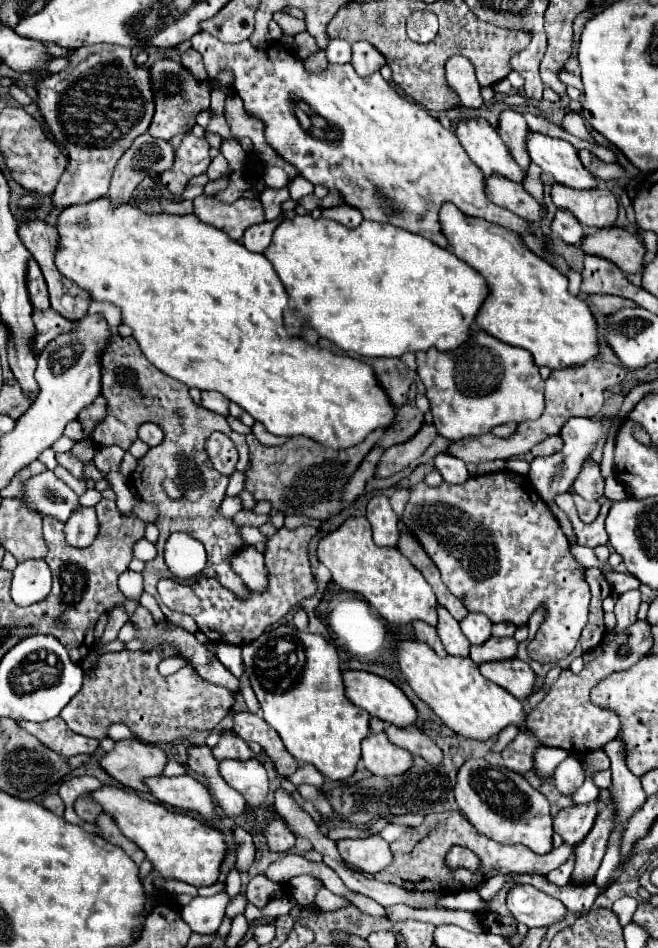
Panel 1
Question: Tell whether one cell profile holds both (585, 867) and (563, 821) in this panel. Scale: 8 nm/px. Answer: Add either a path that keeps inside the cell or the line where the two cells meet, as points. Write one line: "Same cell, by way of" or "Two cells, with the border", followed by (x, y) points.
Two cells, with the border (575, 847), (590, 833), (596, 816), (599, 813)

